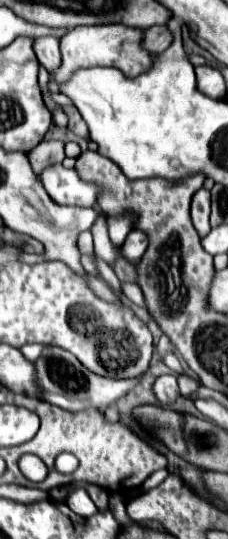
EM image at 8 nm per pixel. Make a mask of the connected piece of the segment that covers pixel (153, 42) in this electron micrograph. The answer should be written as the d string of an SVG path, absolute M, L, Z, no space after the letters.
M154 25L152 29L144 29L144 47L154 53L160 55L162 51L166 51L172 43L172 33L168 31L166 25Z

